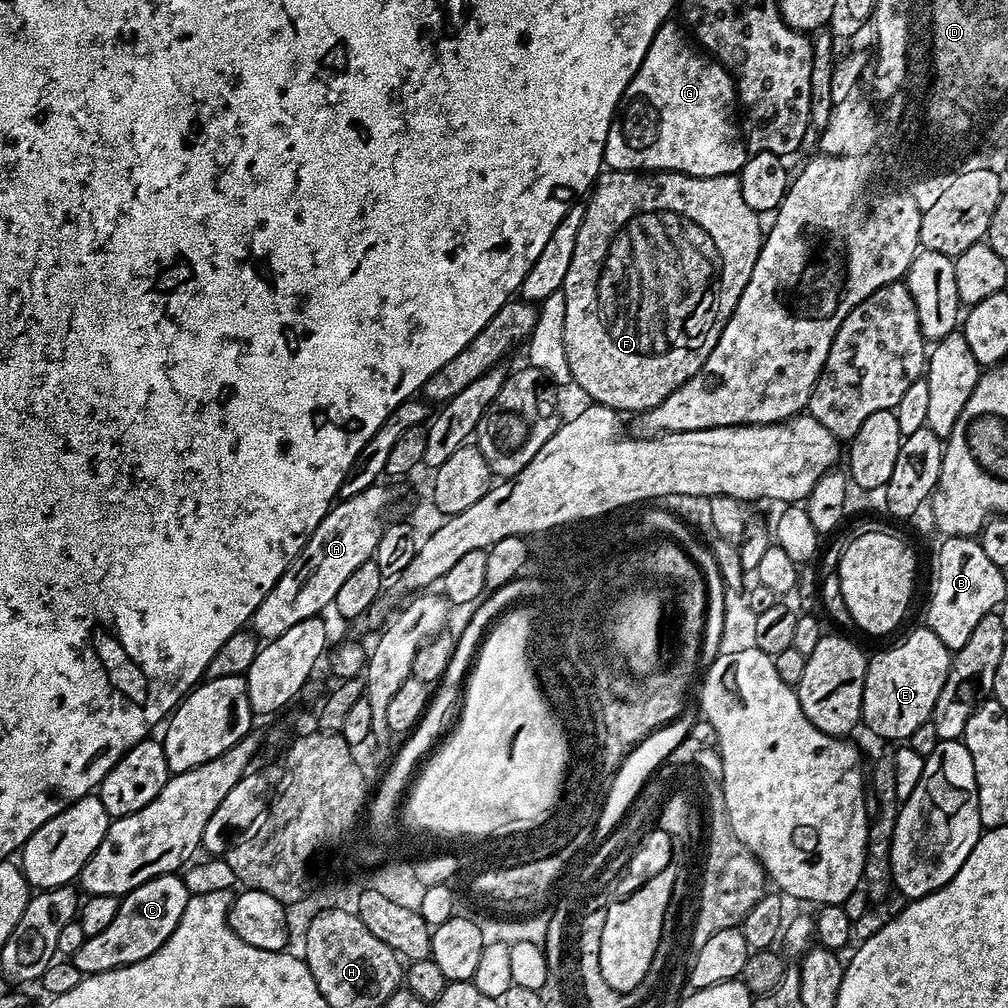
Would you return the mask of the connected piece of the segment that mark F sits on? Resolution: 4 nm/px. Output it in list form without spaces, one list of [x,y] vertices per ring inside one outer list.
[[[659,170],[601,171],[584,204],[582,226],[578,226],[578,242],[574,242],[574,258],[570,258],[570,270],[566,270],[562,289],[566,298],[565,348],[572,384],[580,387],[589,396],[589,401],[613,408],[618,414],[639,414],[658,406],[667,396],[674,394],[682,382],[698,374],[698,370],[702,370],[702,362],[706,362],[710,350],[714,350],[730,314],[738,306],[738,298],[742,298],[746,282],[750,282],[754,262],[758,262],[758,254],[764,244],[765,233],[762,228],[760,232],[760,220],[758,213],[746,206],[746,198],[742,198],[740,177],[736,174],[688,176],[684,172]]]

